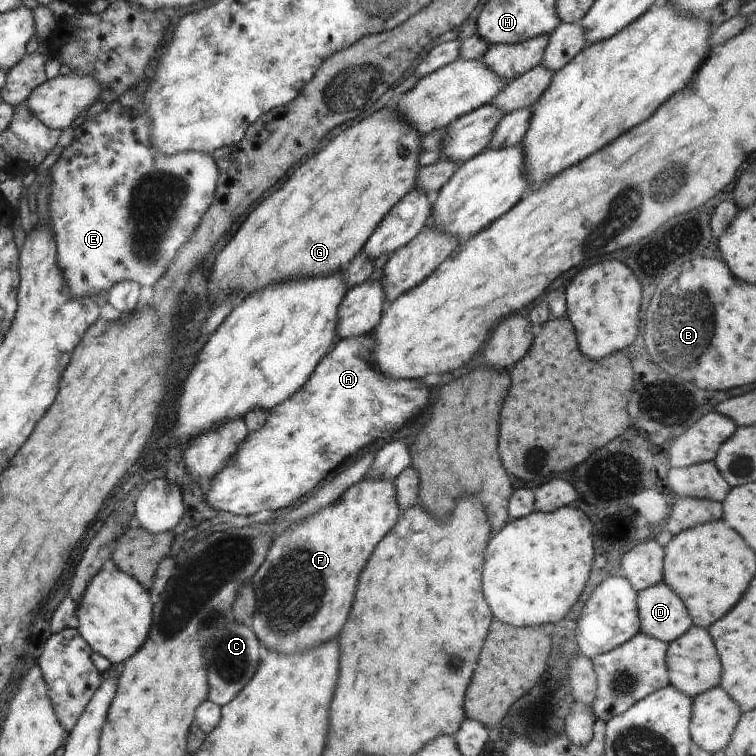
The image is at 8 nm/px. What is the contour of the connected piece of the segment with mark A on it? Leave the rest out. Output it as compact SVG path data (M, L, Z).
M344 338L344 340L337 340L332 345L332 349L328 351L318 363L318 366L314 369L314 372L310 375L310 378L306 381L306 384L302 386L300 390L292 398L288 398L286 402L274 406L269 412L266 419L266 424L256 430L256 432L249 432L246 436L246 440L242 442L240 450L228 462L228 466L224 466L216 476L214 480L211 480L210 489L205 493L204 500L220 512L232 512L232 514L238 514L238 516L252 516L262 512L262 510L282 510L282 508L288 508L295 502L298 502L300 498L305 498L306 494L316 487L319 482L326 479L330 473L337 470L340 464L350 458L350 456L356 456L360 450L364 450L366 446L370 446L372 442L380 442L380 440L386 440L389 435L398 432L402 424L407 424L420 412L420 408L424 408L428 404L428 390L420 386L418 380L408 380L400 378L390 378L380 371L374 363L369 363L362 358L360 352L366 352L364 346L358 342L356 338Z

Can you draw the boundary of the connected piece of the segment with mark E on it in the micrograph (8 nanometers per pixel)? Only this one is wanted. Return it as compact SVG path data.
M112 100L110 104L106 104L105 109L98 115L88 117L85 121L75 125L74 138L71 144L64 148L60 157L49 168L52 178L49 185L50 194L47 196L47 208L50 215L47 225L48 230L53 231L54 238L57 241L57 259L64 271L66 286L69 286L70 294L73 294L74 298L97 297L98 294L107 296L108 291L114 284L125 280L142 284L142 286L154 286L156 280L164 274L166 266L174 260L176 250L196 232L202 215L209 209L214 200L218 180L218 166L216 166L212 155L196 151L162 154L150 144L150 131L148 116L136 114L134 108L124 108L117 100Z

